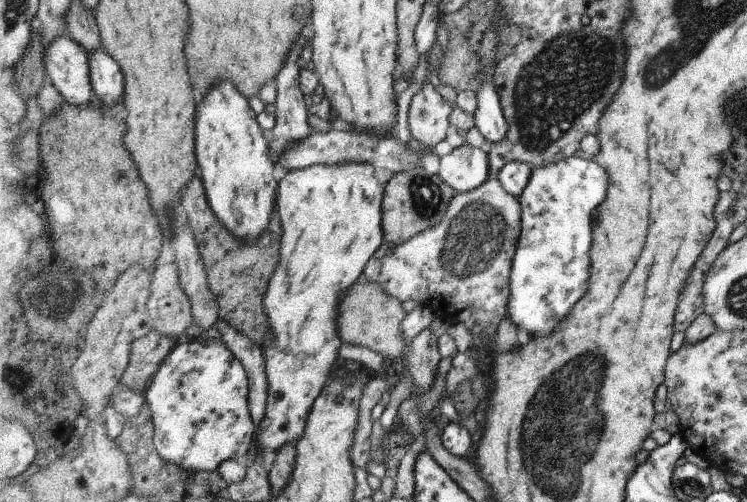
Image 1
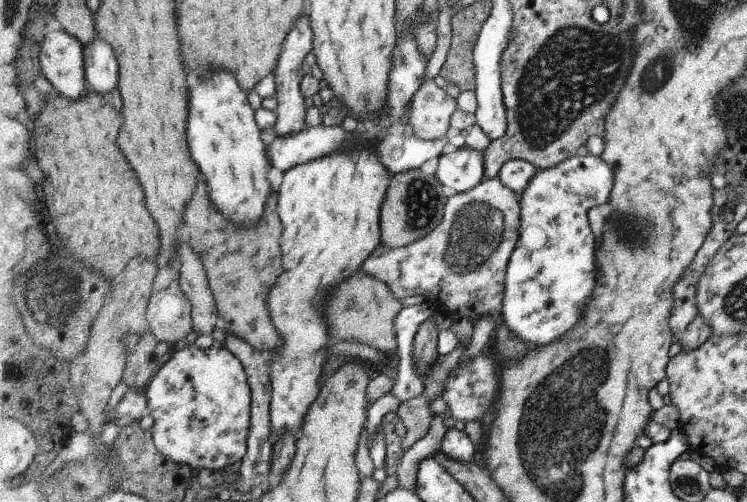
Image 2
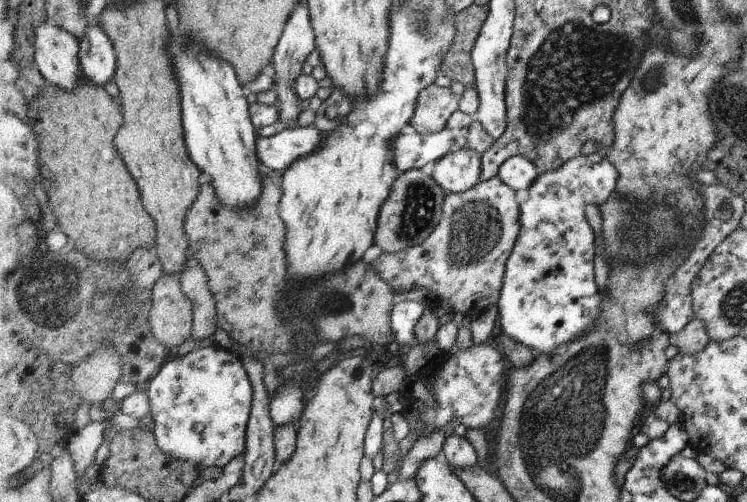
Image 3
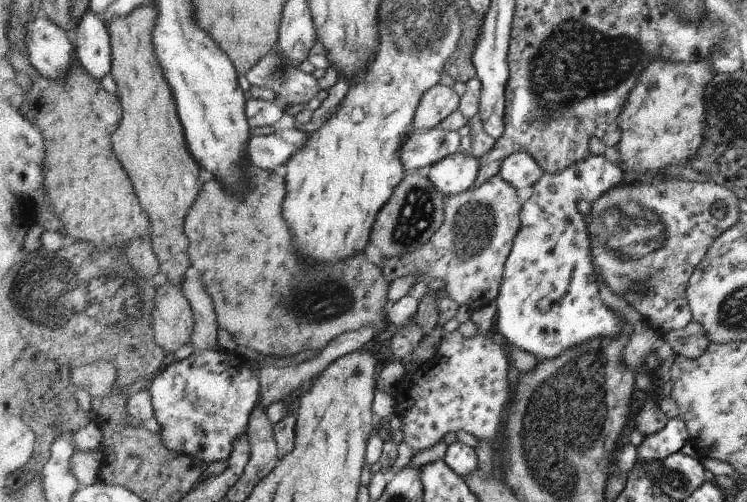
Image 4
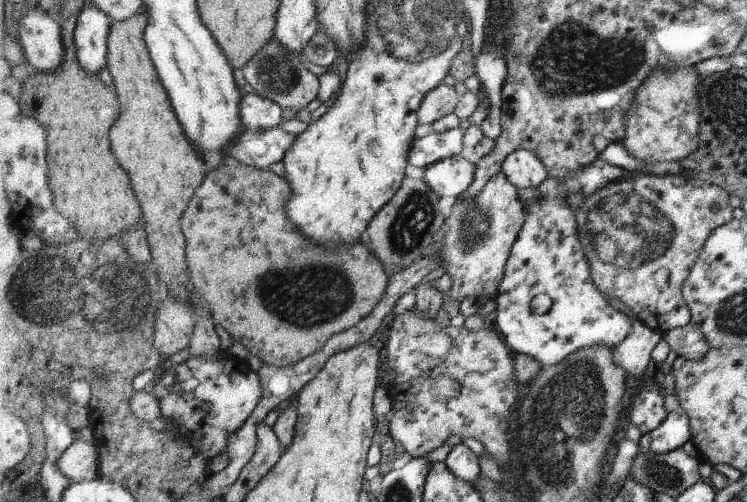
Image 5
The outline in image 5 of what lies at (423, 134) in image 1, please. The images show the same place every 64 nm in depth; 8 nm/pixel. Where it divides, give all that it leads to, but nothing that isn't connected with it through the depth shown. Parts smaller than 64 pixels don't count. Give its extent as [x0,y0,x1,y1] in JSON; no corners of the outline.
[418,83,460,125]

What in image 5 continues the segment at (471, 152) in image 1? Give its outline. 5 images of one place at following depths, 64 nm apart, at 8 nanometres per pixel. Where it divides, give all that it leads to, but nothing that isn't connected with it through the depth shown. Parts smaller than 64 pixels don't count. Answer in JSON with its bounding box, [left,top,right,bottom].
[423,155,475,199]

